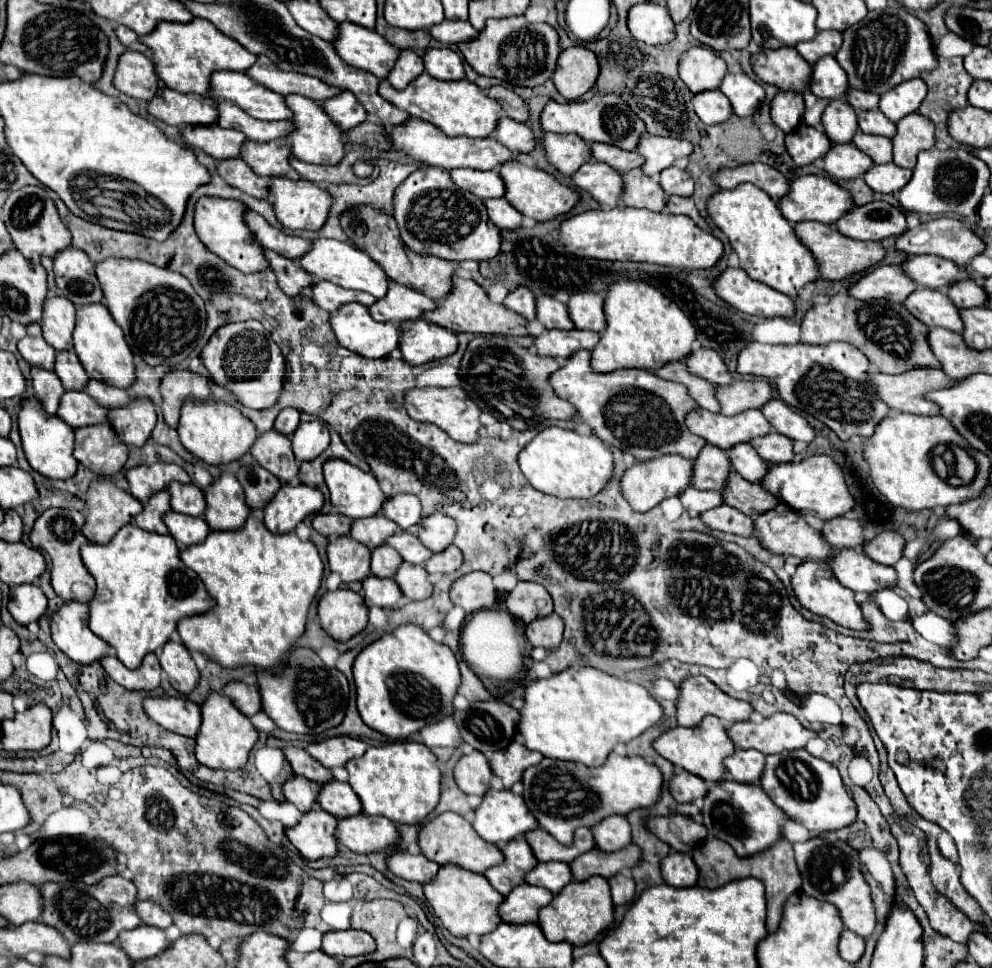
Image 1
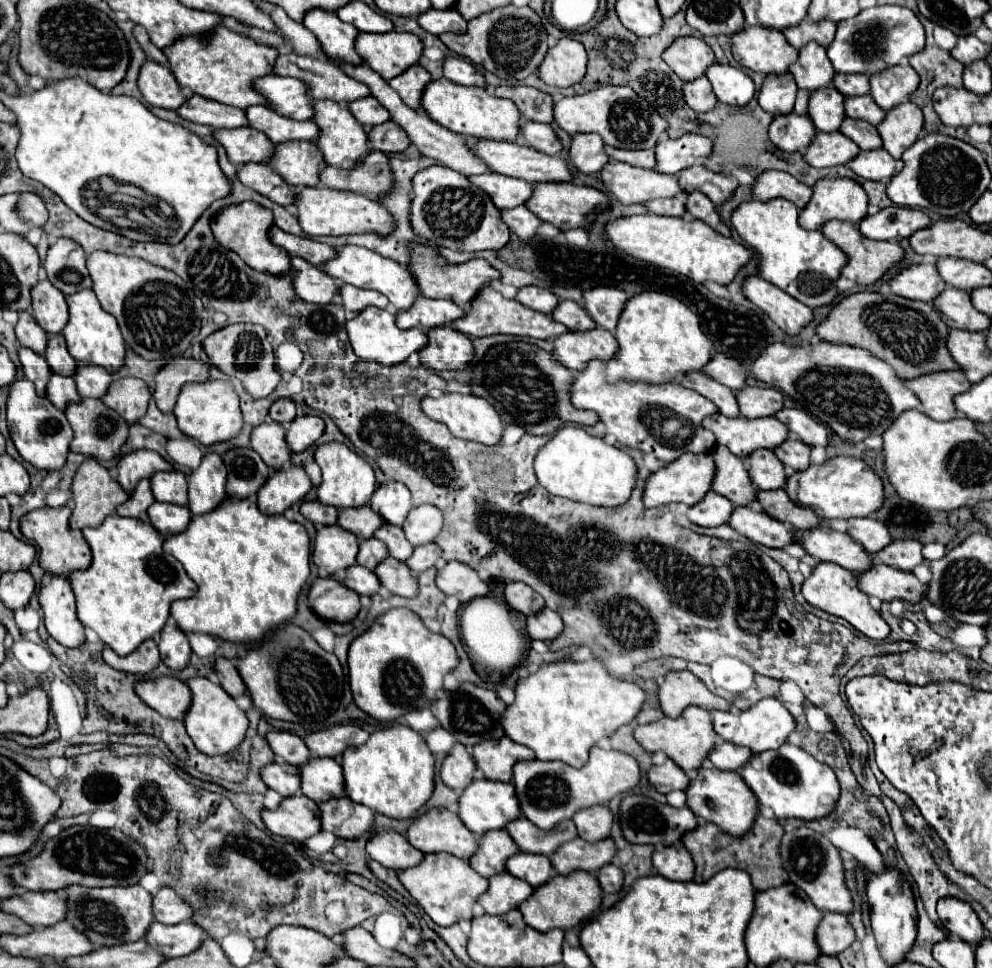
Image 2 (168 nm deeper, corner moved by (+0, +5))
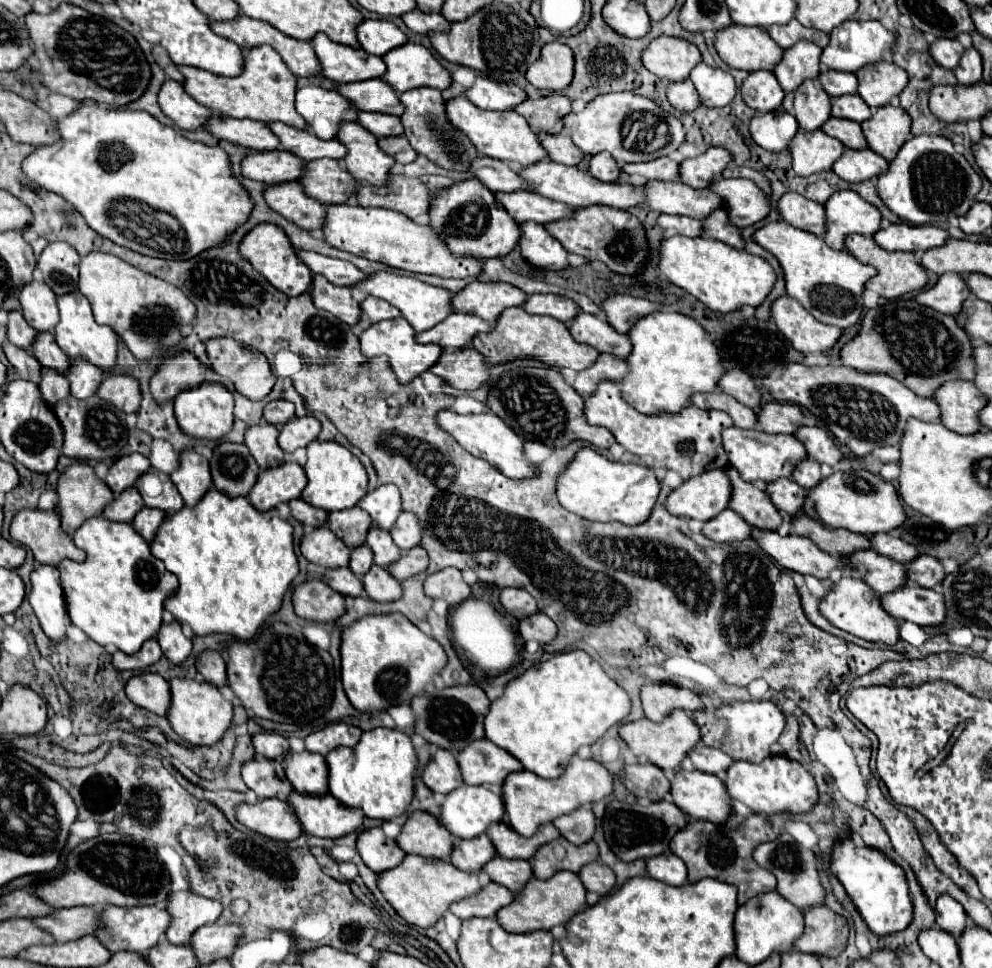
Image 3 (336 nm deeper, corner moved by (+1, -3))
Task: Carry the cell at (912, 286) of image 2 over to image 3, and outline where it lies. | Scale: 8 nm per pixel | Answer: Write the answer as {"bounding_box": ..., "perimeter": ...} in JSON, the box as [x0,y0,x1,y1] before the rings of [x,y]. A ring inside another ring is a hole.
{"bounding_box":[916,272,970,316],"perimeter":[[[946,272],[940,276],[936,286],[924,288],[924,292],[918,292],[916,300],[920,304],[926,304],[928,308],[934,308],[936,312],[958,316],[968,296],[970,296],[970,290],[964,278],[960,274]]]}

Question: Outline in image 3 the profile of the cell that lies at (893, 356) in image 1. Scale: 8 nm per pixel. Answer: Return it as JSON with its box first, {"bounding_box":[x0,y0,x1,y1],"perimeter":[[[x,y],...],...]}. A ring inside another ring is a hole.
{"bounding_box":[842,300,976,398],"perimeter":[[[892,300],[886,306],[878,306],[866,312],[864,324],[860,334],[842,348],[842,364],[856,368],[860,372],[880,372],[888,374],[902,384],[906,384],[910,390],[914,390],[918,396],[932,398],[934,392],[948,380],[974,380],[976,366],[972,358],[974,346],[968,338],[966,330],[958,324],[954,316],[946,316],[940,312],[934,312],[916,300]]]}

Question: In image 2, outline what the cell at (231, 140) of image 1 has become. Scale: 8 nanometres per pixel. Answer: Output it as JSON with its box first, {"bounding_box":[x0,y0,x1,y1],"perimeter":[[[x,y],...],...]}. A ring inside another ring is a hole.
{"bounding_box":[213,126,273,166],"perimeter":[[[243,126],[233,130],[213,130],[213,138],[225,148],[229,162],[241,166],[243,162],[267,162],[273,142],[263,132]]]}

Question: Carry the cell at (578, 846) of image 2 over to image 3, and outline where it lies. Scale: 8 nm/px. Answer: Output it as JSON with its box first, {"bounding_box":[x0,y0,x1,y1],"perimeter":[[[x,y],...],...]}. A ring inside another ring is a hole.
{"bounding_box":[530,838,598,880],"perimeter":[[[556,838],[550,844],[538,848],[538,852],[530,860],[530,866],[534,878],[546,880],[560,870],[578,872],[584,864],[594,862],[596,858],[598,858],[598,848],[592,840],[582,846],[574,846],[566,838]]]}

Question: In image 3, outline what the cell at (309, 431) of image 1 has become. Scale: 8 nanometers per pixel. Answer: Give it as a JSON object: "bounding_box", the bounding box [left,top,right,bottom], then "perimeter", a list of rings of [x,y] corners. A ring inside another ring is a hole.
{"bounding_box":[278,416,320,452],"perimeter":[[[314,416],[292,418],[280,428],[278,444],[284,452],[294,452],[298,448],[308,446],[320,434],[320,422]]]}

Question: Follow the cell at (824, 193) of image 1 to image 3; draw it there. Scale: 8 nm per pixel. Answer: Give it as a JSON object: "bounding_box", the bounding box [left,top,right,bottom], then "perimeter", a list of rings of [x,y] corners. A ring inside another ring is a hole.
{"bounding_box":[824,190,882,250],"perimeter":[[[852,190],[836,192],[826,202],[826,234],[824,240],[834,250],[844,250],[844,240],[850,234],[874,236],[880,230],[882,214],[878,208],[862,200]]]}

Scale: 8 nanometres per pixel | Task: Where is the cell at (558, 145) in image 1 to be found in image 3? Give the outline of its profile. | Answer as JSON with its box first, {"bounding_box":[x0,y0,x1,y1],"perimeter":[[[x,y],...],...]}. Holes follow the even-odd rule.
{"bounding_box":[590,152,620,182],"perimeter":[[[600,152],[590,160],[590,174],[600,182],[616,182],[620,178],[620,166],[608,152]]]}

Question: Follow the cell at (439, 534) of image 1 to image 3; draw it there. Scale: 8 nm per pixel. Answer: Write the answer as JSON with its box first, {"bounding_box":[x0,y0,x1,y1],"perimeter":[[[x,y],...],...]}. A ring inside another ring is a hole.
{"bounding_box":[390,512,420,550],"perimeter":[[[402,512],[398,520],[394,522],[394,526],[390,528],[390,536],[400,550],[418,546],[420,544],[420,524],[416,516],[410,512]]]}

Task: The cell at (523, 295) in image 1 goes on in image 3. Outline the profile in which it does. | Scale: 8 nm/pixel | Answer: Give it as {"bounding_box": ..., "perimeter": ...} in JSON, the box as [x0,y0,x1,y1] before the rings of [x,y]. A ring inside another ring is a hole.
{"bounding_box":[524,294,578,324],"perimeter":[[[532,294],[530,300],[526,300],[524,310],[528,314],[546,314],[566,324],[578,314],[578,306],[570,298],[556,294]]]}

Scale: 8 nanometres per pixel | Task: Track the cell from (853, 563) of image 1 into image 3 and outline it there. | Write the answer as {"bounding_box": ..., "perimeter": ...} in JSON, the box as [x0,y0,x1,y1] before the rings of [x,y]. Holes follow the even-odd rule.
{"bounding_box":[882,586,946,626],"perimeter":[[[904,586],[896,592],[882,596],[884,610],[900,620],[914,622],[918,626],[942,626],[946,620],[946,606],[944,598],[926,588],[918,586]]]}

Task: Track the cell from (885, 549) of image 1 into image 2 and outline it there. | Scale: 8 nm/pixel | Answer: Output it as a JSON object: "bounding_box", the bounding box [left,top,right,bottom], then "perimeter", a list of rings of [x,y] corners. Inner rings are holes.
{"bounding_box":[875,540,921,572],"perimeter":[[[893,540],[883,550],[875,554],[877,562],[883,562],[887,566],[907,570],[911,572],[921,560],[921,542],[917,540]]]}

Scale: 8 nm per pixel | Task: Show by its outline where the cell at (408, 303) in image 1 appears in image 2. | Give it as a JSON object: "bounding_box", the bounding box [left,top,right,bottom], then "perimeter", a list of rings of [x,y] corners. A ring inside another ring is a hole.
{"bounding_box":[395,296,463,332],"perimeter":[[[417,296],[411,308],[397,312],[395,322],[399,328],[419,328],[427,332],[429,328],[451,324],[451,320],[457,320],[459,316],[463,316],[463,310],[451,300]]]}

